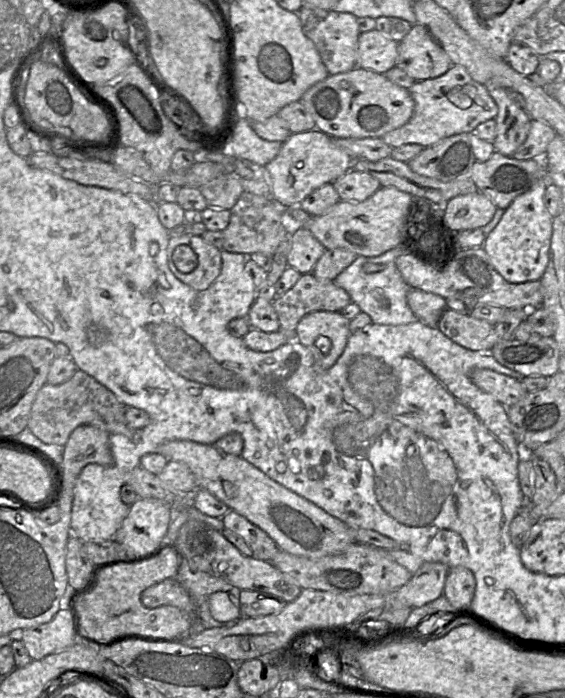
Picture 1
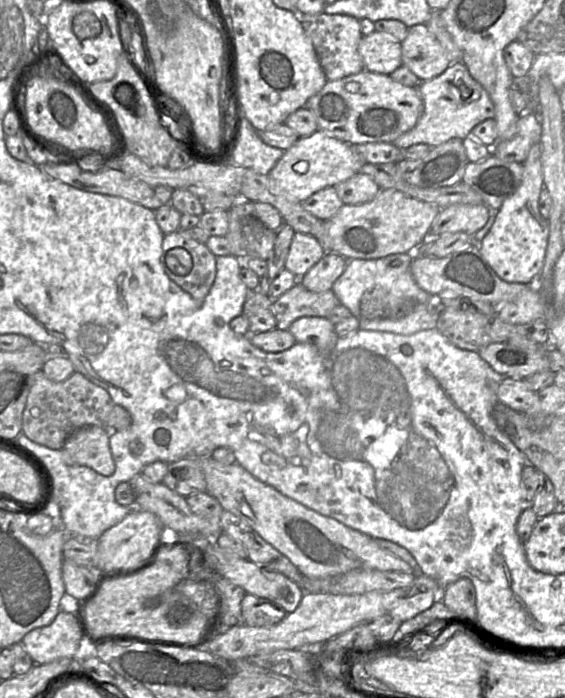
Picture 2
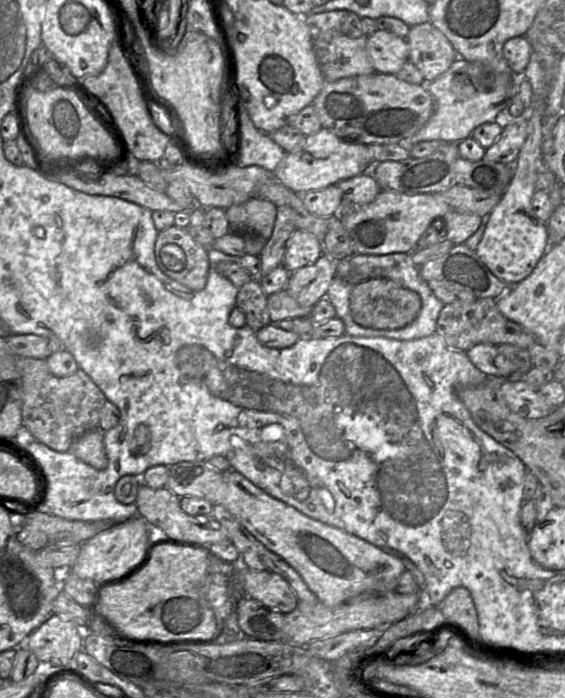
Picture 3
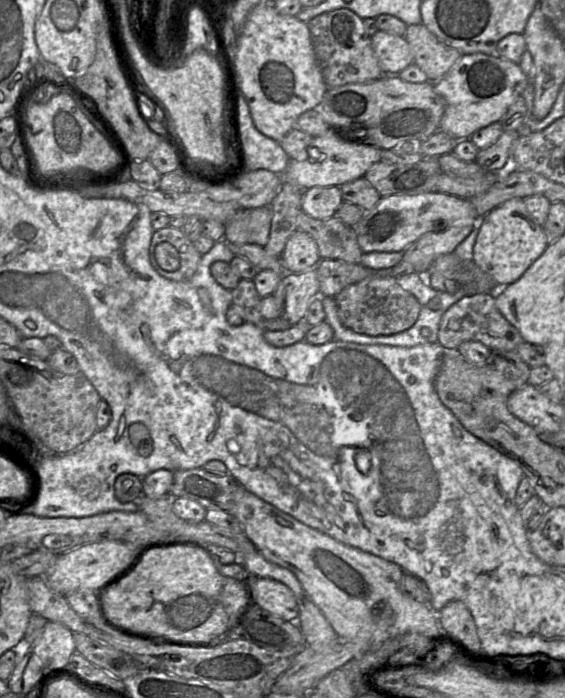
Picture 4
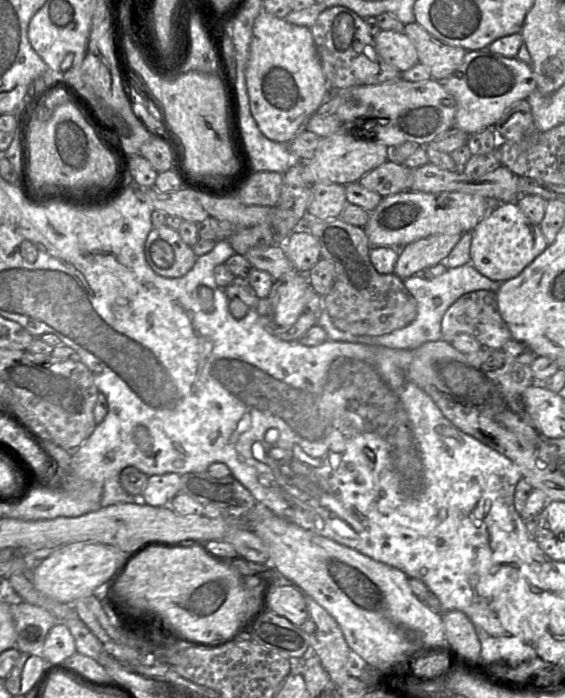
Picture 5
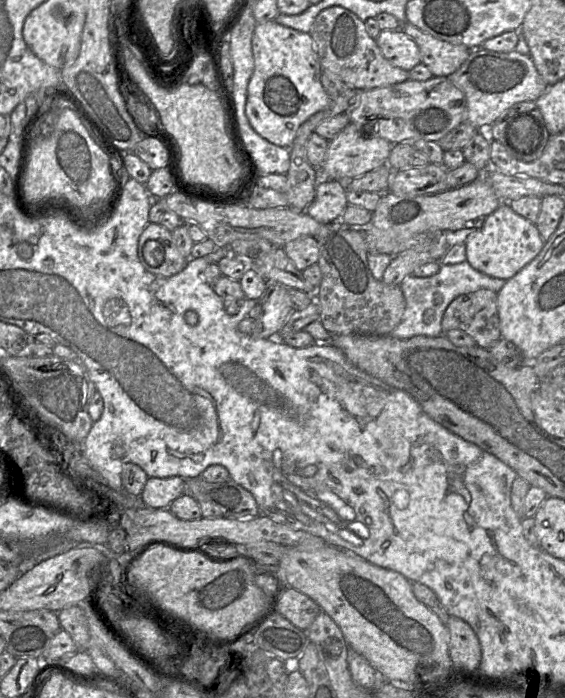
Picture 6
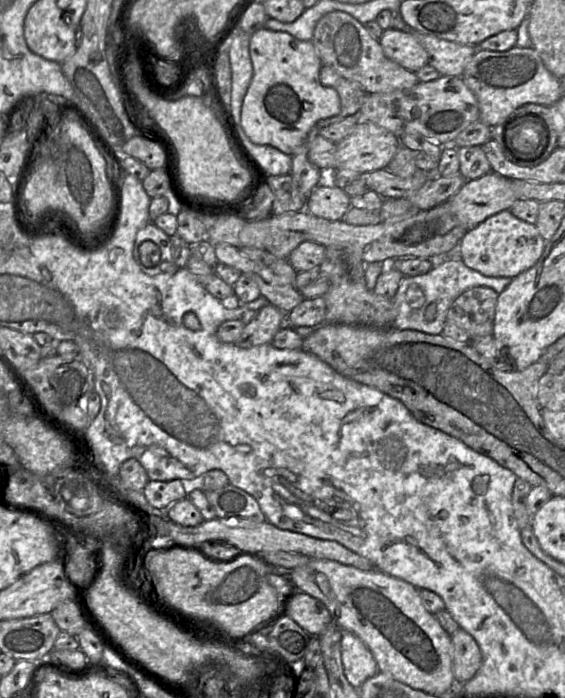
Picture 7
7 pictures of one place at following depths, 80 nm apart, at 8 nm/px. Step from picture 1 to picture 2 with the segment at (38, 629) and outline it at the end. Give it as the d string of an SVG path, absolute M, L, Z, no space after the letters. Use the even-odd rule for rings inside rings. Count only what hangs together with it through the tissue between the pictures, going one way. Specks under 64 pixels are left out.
M61 610L52 623L31 630L21 643L35 664L50 663L60 658L77 658L85 647L72 610Z

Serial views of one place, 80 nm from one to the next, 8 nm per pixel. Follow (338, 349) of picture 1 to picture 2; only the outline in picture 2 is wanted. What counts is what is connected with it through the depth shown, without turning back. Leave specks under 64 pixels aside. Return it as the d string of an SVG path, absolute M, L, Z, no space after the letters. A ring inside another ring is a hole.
M301 317L290 325L288 331L297 343L315 345L323 357L333 351L339 338L335 332L335 325L327 317Z

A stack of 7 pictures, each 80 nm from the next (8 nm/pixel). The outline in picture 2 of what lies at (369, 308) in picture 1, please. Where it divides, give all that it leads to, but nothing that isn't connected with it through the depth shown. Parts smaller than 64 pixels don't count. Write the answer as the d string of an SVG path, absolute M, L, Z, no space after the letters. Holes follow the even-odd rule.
M413 253L391 254L378 259L346 260L345 270L333 283L331 289L339 303L347 307L351 315L360 320L360 329L411 335L422 330L436 328L440 305L436 297L420 288L414 280L410 270ZM376 289L384 293L382 299L387 306L386 314L392 314L392 316L367 318L362 315L361 301L363 295Z

